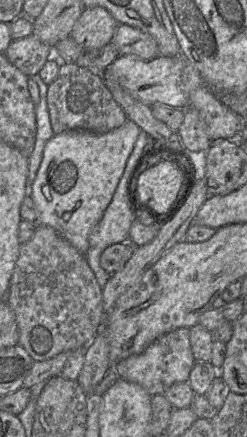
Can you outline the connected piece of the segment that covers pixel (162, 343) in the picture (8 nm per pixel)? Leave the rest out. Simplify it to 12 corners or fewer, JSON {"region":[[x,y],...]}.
{"region":[[190,328],[121,360],[120,378],[152,397],[189,380]]}

